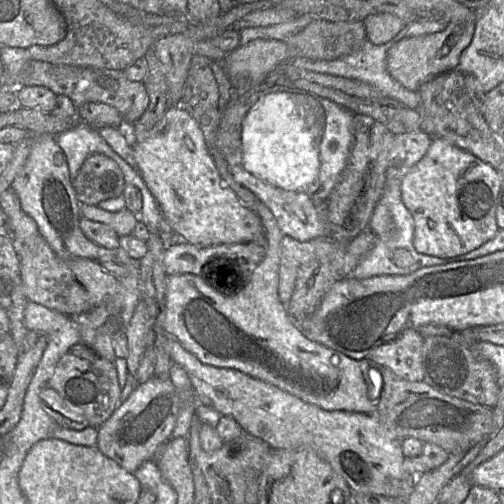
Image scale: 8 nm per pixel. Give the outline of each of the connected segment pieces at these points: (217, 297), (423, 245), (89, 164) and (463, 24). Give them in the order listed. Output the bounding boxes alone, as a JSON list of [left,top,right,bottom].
[[164,199,399,413],[401,137,502,258],[73,154,125,206],[386,11,478,91]]

